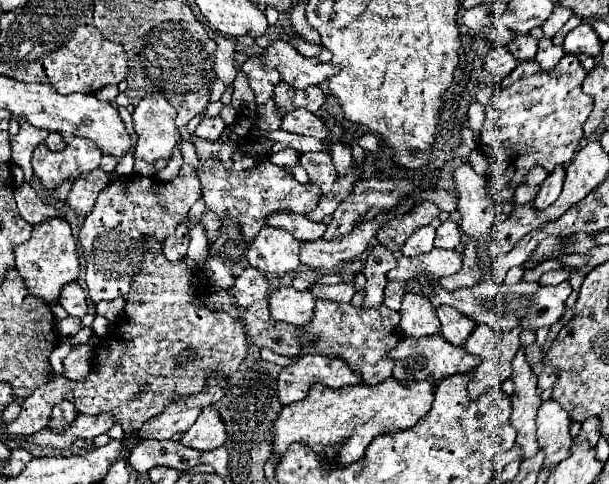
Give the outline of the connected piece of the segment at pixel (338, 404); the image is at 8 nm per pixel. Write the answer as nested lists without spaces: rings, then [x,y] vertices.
[[[393,378],[377,386],[355,384],[341,390],[333,390],[323,384],[313,384],[307,398],[283,406],[283,410],[275,418],[271,426],[273,458],[275,462],[279,462],[287,452],[289,444],[305,442],[319,456],[319,462],[325,464],[327,452],[337,448],[339,444],[339,452],[329,462],[333,462],[339,468],[353,464],[363,458],[365,448],[375,436],[415,426],[419,418],[423,418],[425,412],[431,408],[433,388],[435,384],[431,384],[431,380],[419,380],[403,386]]]

